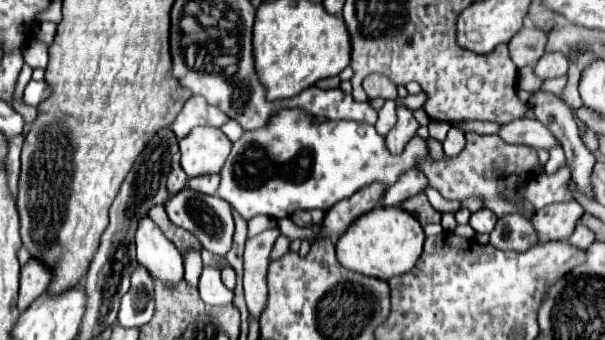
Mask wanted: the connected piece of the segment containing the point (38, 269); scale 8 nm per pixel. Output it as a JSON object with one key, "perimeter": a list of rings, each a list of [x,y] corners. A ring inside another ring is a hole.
{"perimeter":[[[30,257],[20,271],[20,295],[18,295],[18,309],[24,311],[30,307],[34,299],[38,299],[52,281],[52,269],[42,263],[40,259]]]}

